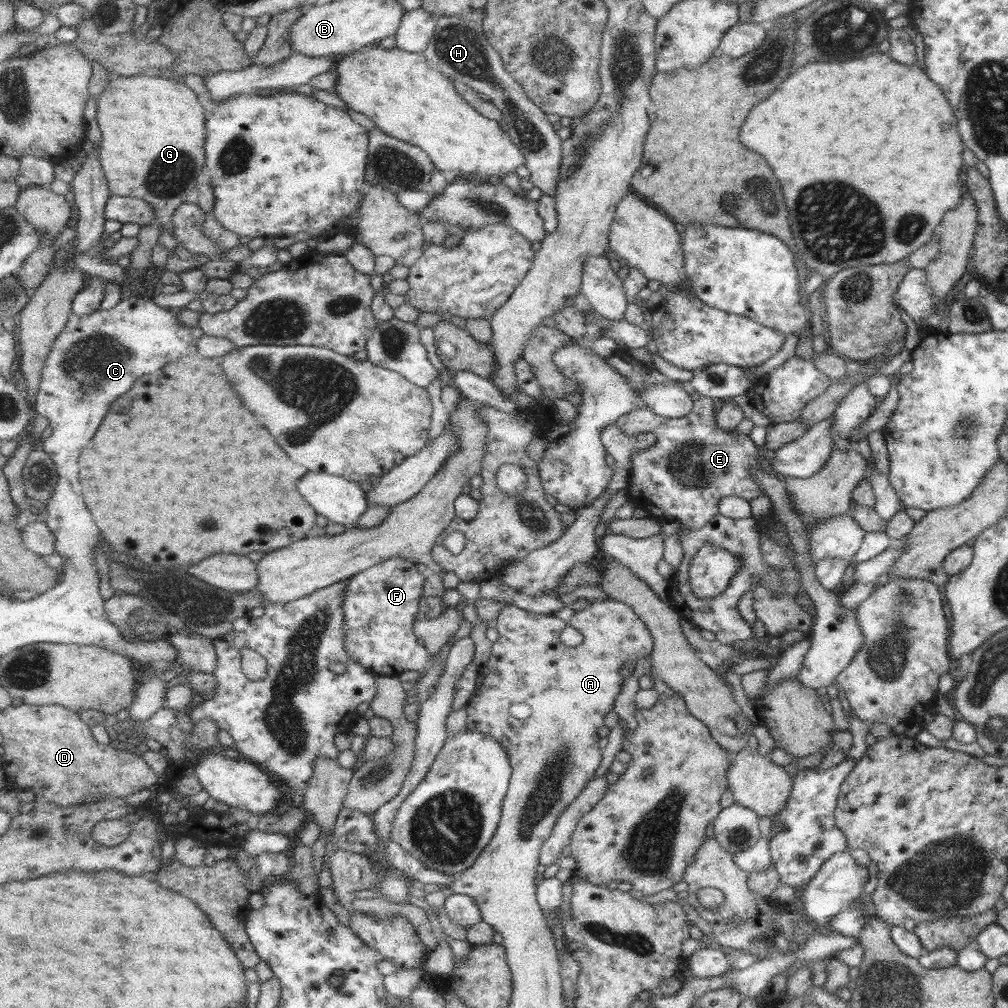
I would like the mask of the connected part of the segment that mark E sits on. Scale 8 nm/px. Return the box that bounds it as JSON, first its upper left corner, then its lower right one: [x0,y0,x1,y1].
[617,381,772,529]

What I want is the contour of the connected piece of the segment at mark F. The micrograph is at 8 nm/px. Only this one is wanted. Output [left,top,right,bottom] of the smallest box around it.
[344,557,437,677]

